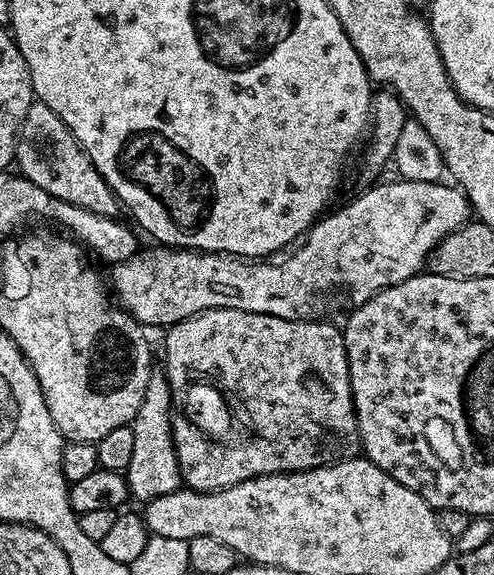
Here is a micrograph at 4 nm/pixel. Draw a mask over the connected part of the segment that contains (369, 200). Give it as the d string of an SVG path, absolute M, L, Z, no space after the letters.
M398 178L397 183L381 182L366 186L365 192L355 196L346 207L338 211L330 210L305 232L292 250L280 257L243 259L239 255L223 255L220 251L191 251L187 247L153 245L150 251L142 250L112 268L112 294L136 323L149 329L168 329L207 309L243 309L247 313L267 313L271 317L313 321L320 316L317 315L320 311L328 307L328 299L341 290L345 290L350 304L365 303L375 293L391 285L399 285L418 274L426 266L435 245L439 245L447 233L459 229L471 219L469 199L456 185L445 181L403 178Z

